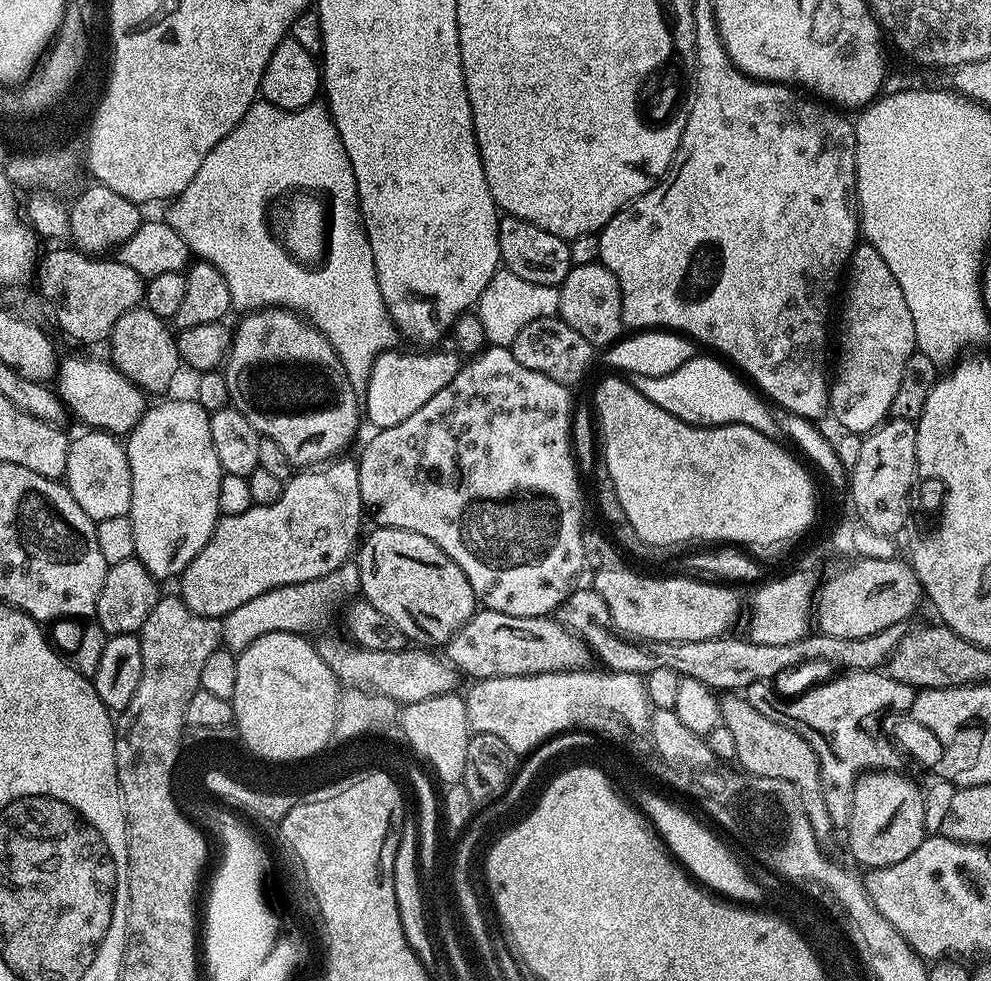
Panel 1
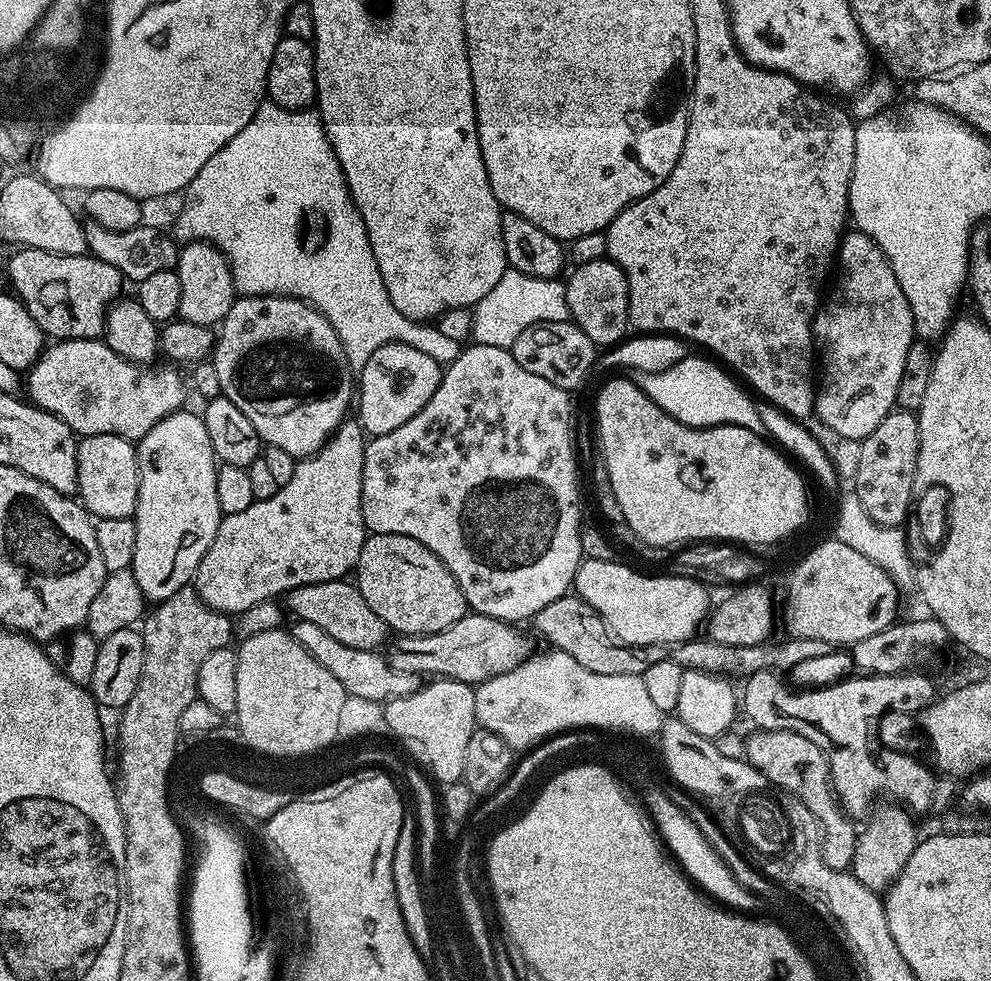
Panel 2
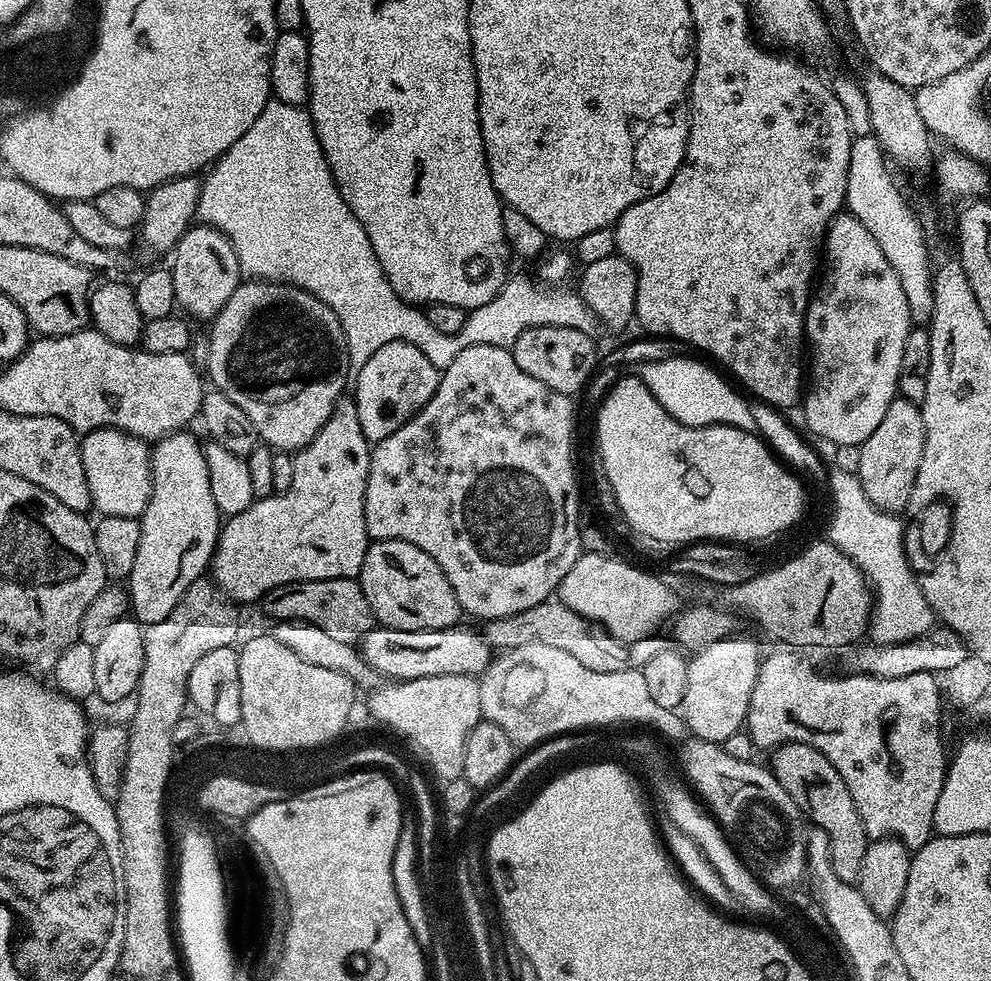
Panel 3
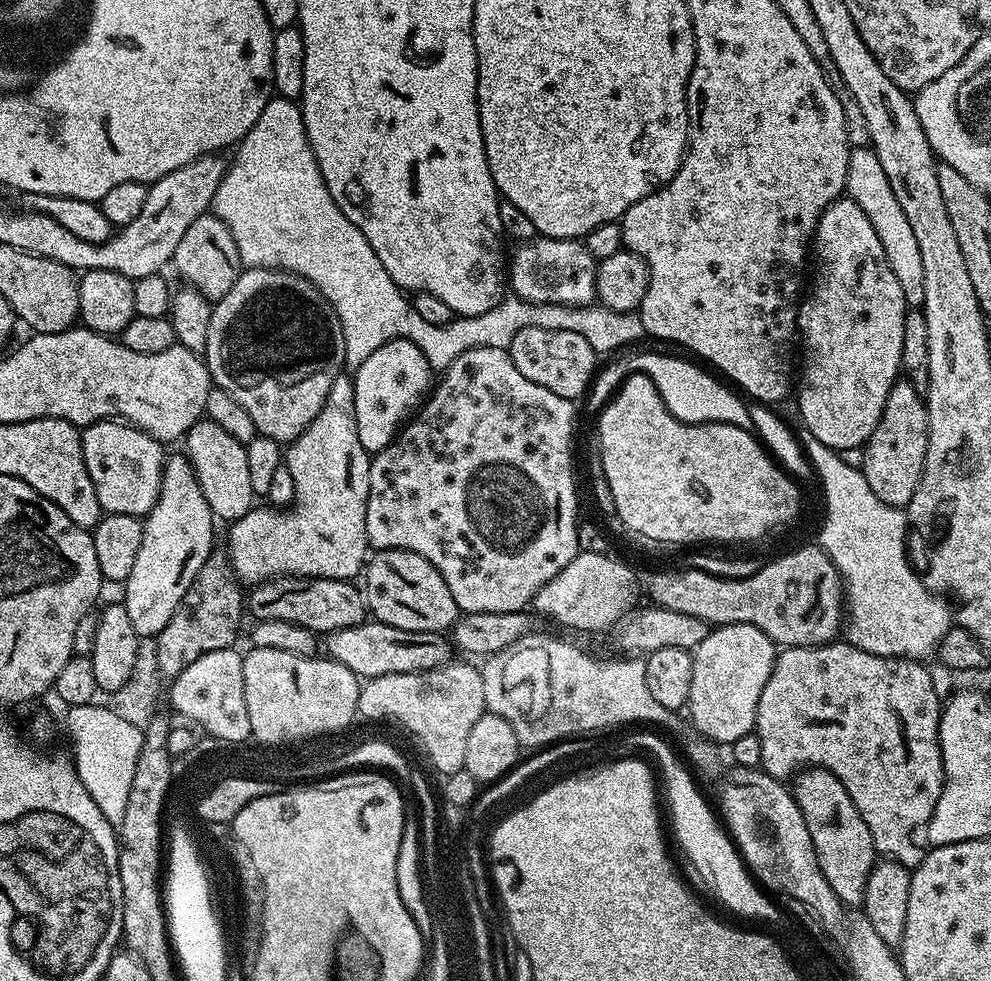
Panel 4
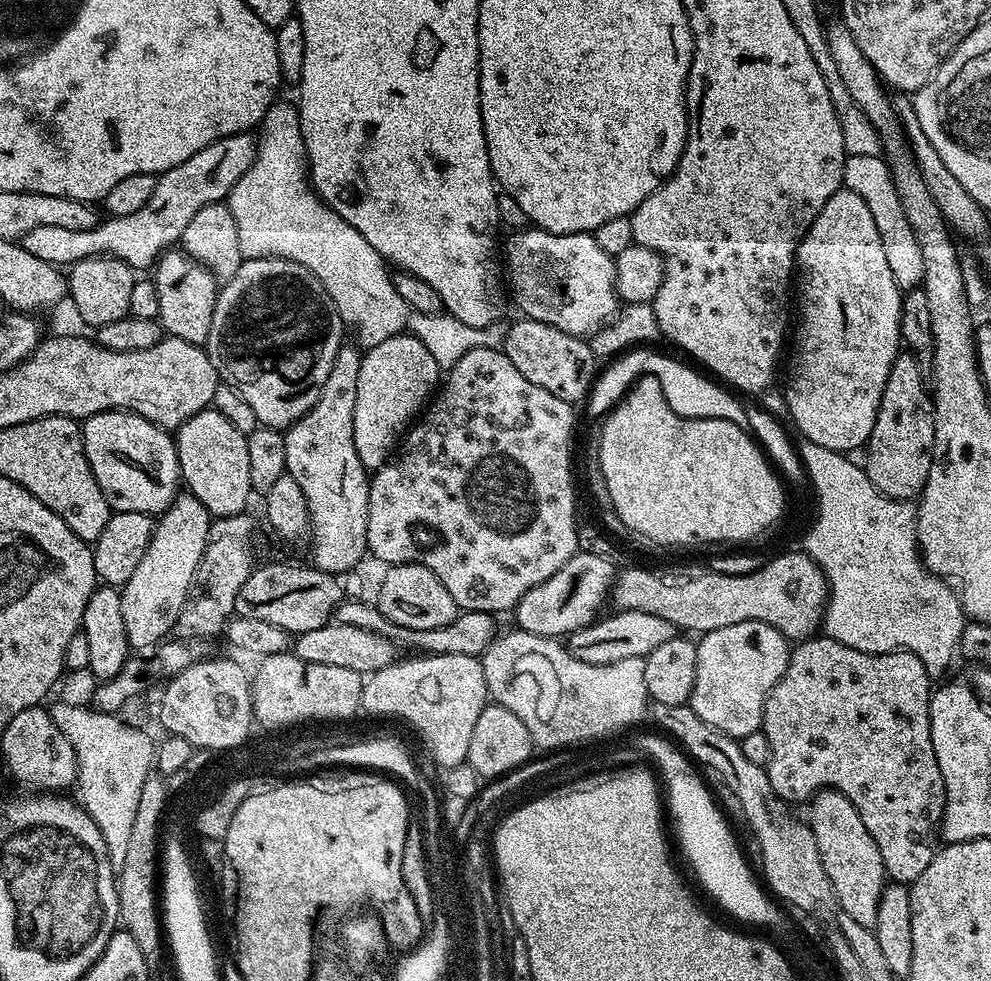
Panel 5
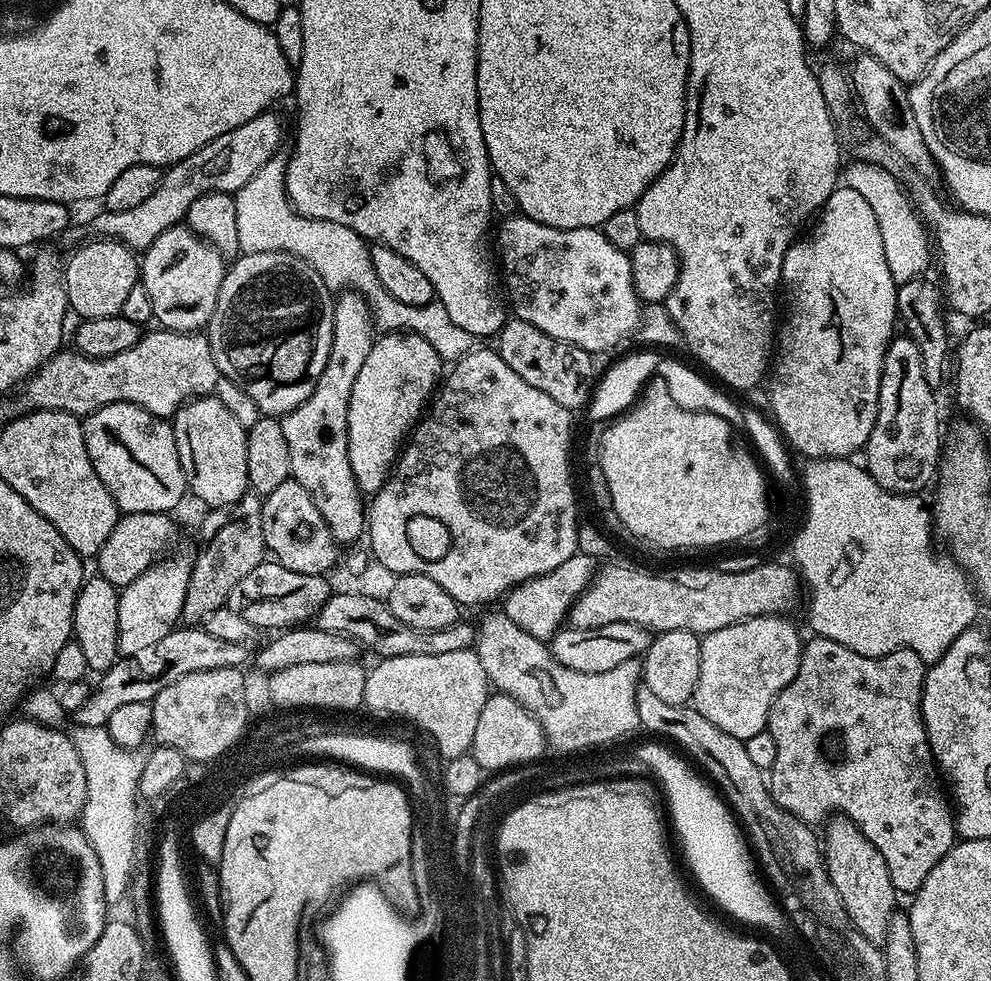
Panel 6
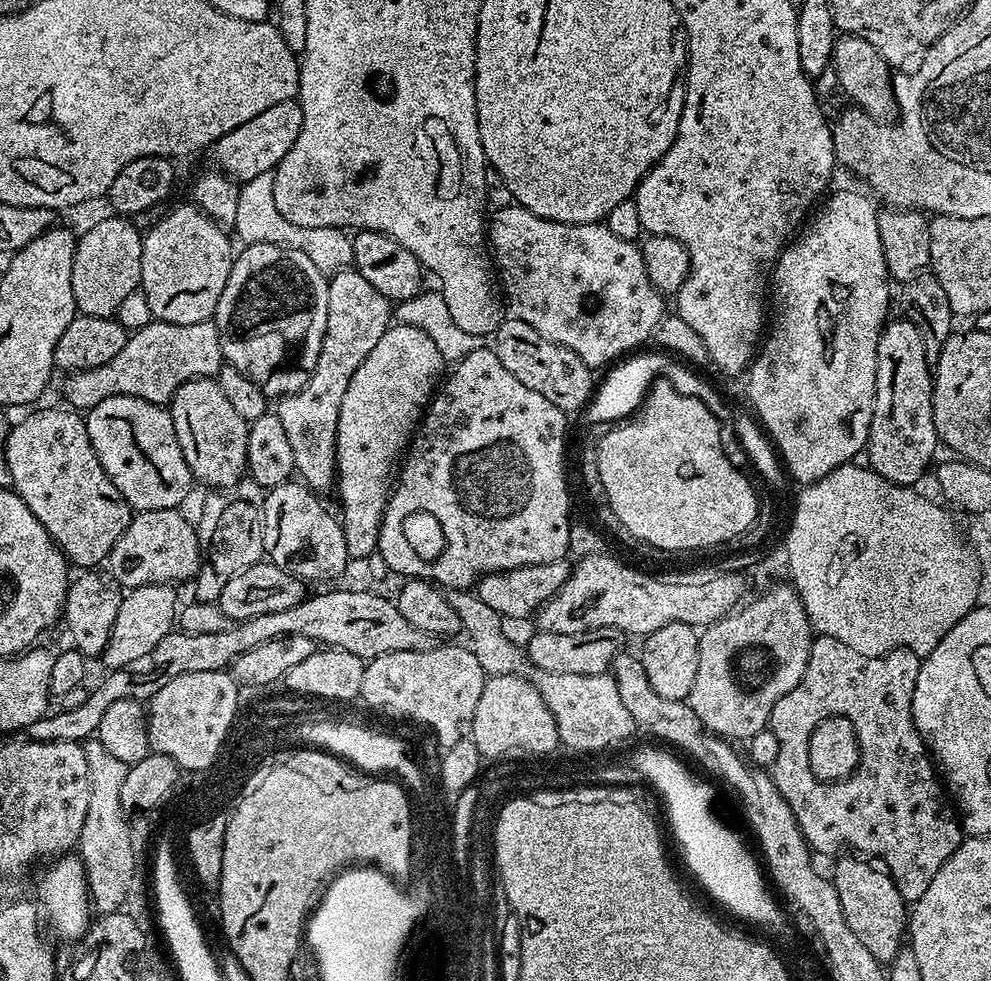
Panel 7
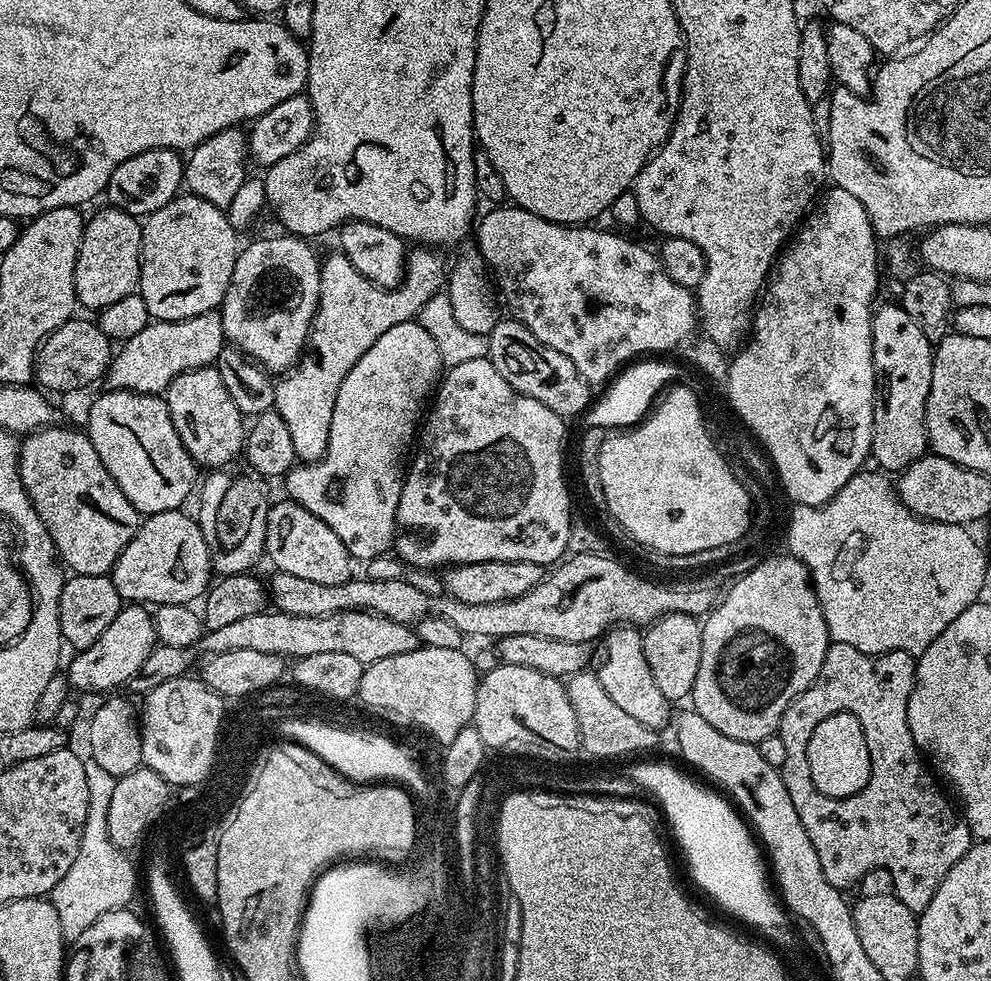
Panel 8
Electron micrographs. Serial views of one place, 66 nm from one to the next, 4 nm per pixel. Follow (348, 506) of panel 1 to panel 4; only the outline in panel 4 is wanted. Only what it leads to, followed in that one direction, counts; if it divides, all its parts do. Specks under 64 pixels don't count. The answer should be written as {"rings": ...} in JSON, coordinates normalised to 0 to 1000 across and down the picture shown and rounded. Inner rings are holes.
{"rings":[[[345,381],[337,385],[337,393],[333,393],[333,402],[329,402],[329,410],[325,418],[321,418],[317,430],[313,430],[313,434],[309,434],[309,438],[305,438],[305,442],[301,442],[301,446],[290,454],[285,472],[293,479],[293,487],[297,487],[299,507],[294,515],[286,520],[279,516],[258,516],[244,528],[233,531],[228,562],[243,596],[257,597],[279,587],[324,587],[355,593],[368,582],[373,567],[369,544],[369,512],[373,504],[375,465],[361,446],[358,397],[359,389],[354,382]]]}

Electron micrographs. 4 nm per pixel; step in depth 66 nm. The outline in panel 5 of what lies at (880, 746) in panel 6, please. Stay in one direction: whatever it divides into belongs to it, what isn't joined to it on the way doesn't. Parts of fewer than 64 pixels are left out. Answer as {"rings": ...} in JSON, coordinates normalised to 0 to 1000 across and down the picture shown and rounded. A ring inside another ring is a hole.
{"rings":[[[824,646],[814,652],[806,653],[796,664],[795,678],[789,687],[789,691],[779,700],[777,707],[771,717],[771,736],[769,744],[773,752],[781,756],[787,754],[812,754],[815,759],[811,767],[803,762],[795,762],[791,767],[791,787],[799,799],[807,799],[807,803],[814,809],[822,809],[829,803],[842,803],[844,806],[854,809],[858,818],[870,830],[870,838],[874,838],[874,846],[882,850],[882,858],[886,858],[886,866],[890,866],[890,879],[895,892],[901,898],[913,903],[919,902],[920,898],[927,895],[930,887],[938,883],[938,879],[947,867],[947,849],[949,847],[949,835],[953,832],[953,798],[951,789],[947,785],[947,773],[942,773],[942,756],[938,752],[938,716],[940,715],[941,702],[936,701],[938,690],[934,679],[920,665],[871,665],[862,663],[858,659],[850,659],[842,650]]]}

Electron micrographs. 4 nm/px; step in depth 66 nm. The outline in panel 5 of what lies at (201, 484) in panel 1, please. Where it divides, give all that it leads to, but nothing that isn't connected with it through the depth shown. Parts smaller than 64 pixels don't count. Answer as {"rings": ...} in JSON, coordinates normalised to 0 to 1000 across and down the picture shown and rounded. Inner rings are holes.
{"rings":[[[192,504],[179,505],[174,515],[156,531],[151,557],[143,565],[135,585],[123,597],[123,634],[127,637],[130,662],[156,662],[177,641],[196,581],[210,556],[212,527],[208,516]]]}

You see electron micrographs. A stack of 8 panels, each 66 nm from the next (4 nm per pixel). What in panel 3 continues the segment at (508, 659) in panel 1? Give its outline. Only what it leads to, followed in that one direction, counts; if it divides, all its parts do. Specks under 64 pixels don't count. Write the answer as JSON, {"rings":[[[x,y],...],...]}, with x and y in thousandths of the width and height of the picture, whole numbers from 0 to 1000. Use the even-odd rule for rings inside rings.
{"rings":[[[380,638],[368,646],[361,657],[363,669],[379,684],[380,690],[396,695],[418,691],[438,691],[446,687],[470,687],[483,690],[498,672],[487,647],[476,640],[461,638],[442,642],[402,642]]]}

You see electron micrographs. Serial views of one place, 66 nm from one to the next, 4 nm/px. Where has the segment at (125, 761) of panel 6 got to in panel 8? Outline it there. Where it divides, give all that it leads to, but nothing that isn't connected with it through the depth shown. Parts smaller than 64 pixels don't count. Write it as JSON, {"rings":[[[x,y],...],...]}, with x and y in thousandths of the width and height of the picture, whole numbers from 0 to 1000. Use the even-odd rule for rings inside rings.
{"rings":[[[96,777],[90,778],[88,784],[89,829],[79,875],[75,875],[75,883],[71,883],[67,895],[63,895],[50,911],[52,923],[59,928],[59,940],[63,940],[63,952],[69,960],[76,960],[83,948],[95,944],[103,932],[130,925],[137,909],[137,885],[129,874],[132,872],[113,856],[109,841],[111,813],[115,810],[118,792],[112,791]]]}

